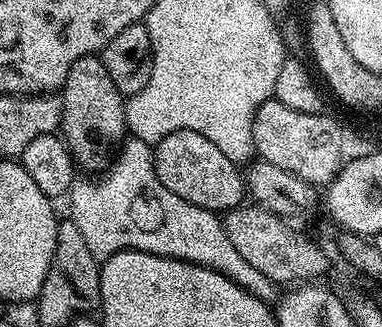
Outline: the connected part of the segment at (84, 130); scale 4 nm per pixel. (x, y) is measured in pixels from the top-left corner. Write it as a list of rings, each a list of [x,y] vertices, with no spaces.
[[[97,55],[79,57],[67,73],[67,81],[61,86],[62,119],[59,134],[73,155],[73,162],[85,173],[100,173],[109,166],[115,149],[120,148],[127,135],[125,126],[126,96],[115,89],[107,68]]]

